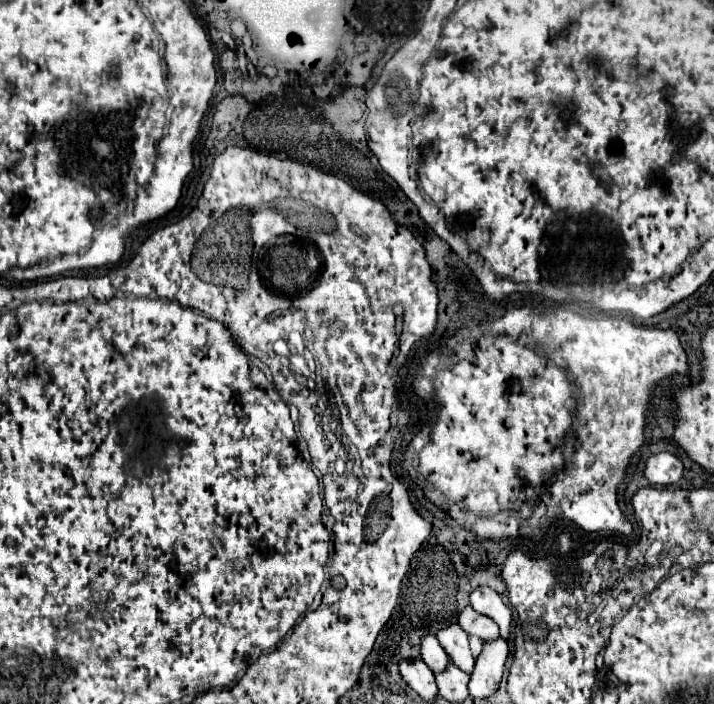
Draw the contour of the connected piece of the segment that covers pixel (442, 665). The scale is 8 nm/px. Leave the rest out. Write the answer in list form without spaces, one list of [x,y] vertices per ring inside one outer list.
[[[424,635],[422,637],[422,661],[434,671],[434,673],[440,673],[446,669],[448,665],[448,655],[446,651],[440,647],[436,635]]]

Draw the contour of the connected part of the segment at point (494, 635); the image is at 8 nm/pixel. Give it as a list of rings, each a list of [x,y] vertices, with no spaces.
[[[470,605],[460,613],[458,625],[460,625],[468,635],[480,637],[484,643],[498,639],[498,625],[496,625],[490,617],[484,617],[484,615],[476,613]]]

